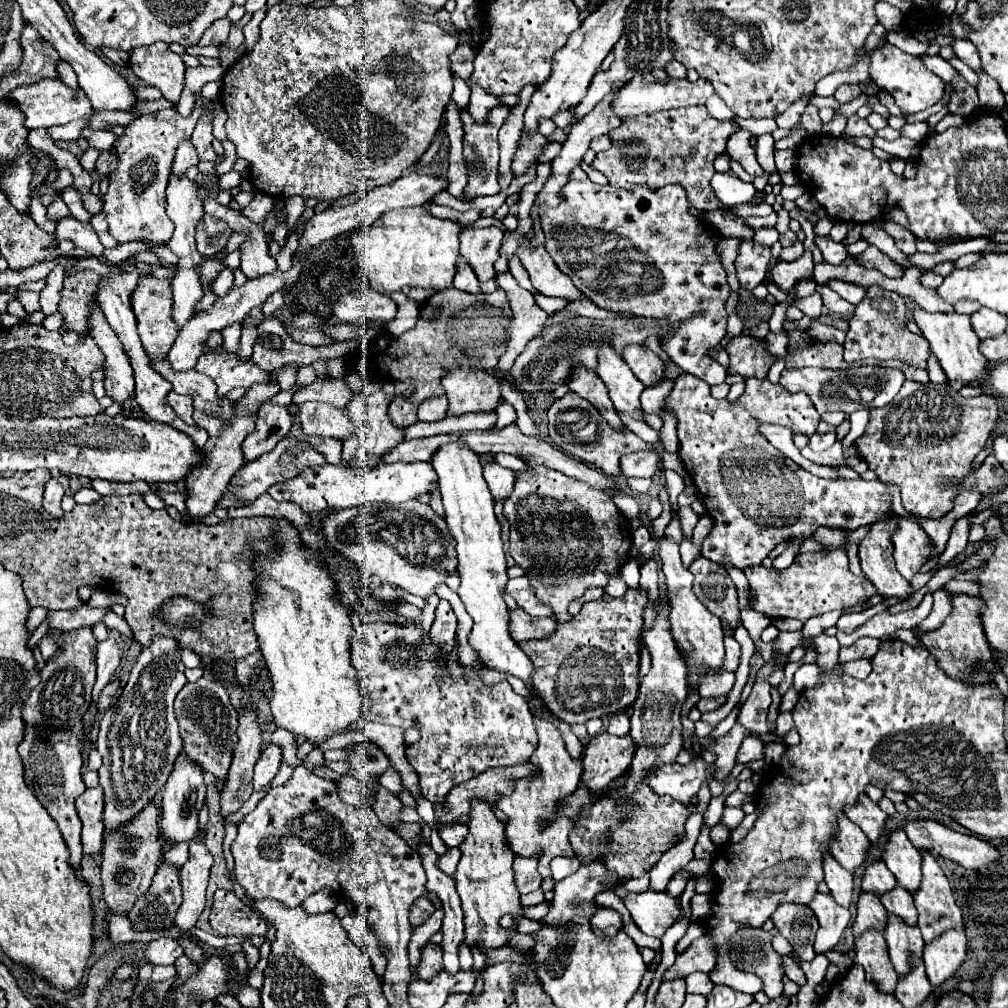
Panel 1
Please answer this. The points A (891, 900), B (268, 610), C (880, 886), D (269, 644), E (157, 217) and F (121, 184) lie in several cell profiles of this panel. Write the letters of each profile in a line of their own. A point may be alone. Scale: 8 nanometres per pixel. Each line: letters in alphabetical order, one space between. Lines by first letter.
A
B D
C
E F

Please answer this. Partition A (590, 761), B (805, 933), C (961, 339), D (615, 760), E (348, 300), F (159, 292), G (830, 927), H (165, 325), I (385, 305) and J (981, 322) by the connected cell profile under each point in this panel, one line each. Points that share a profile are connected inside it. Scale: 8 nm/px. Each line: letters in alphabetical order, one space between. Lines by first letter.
A D
B
C
E I
F H
G
J

